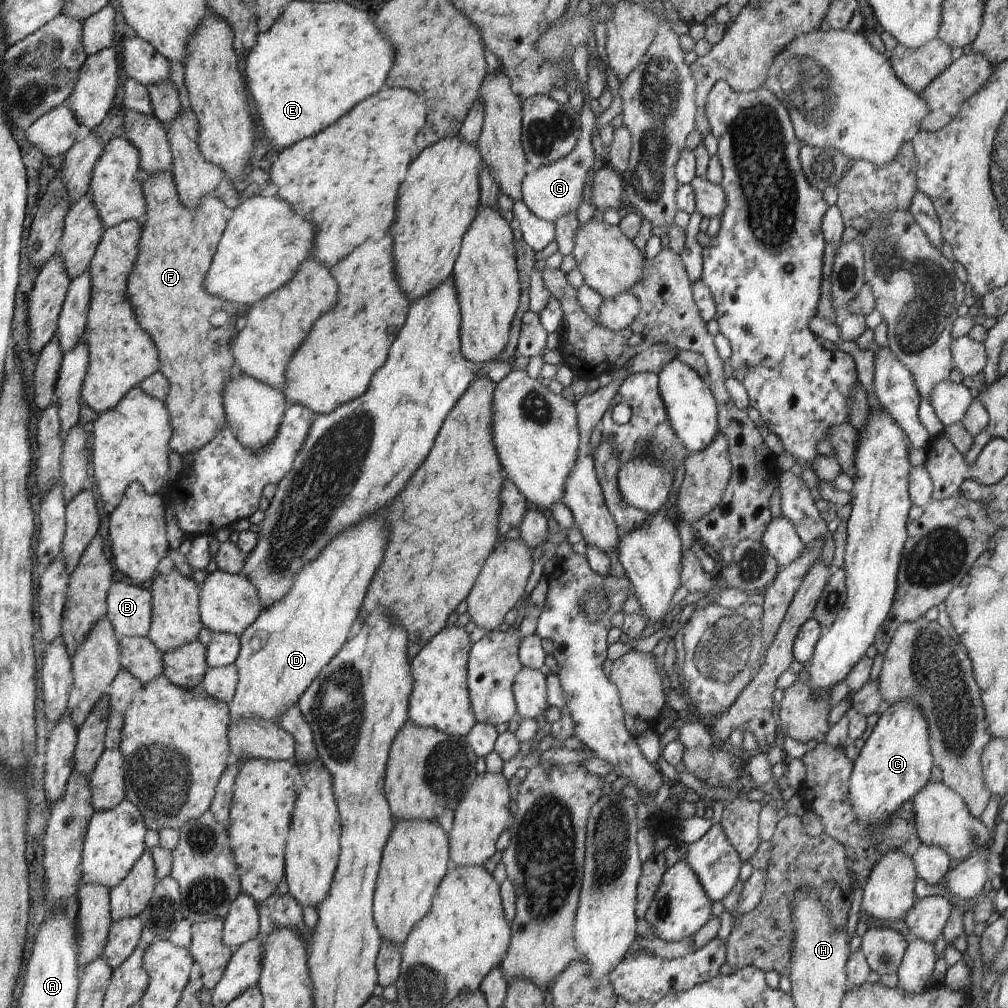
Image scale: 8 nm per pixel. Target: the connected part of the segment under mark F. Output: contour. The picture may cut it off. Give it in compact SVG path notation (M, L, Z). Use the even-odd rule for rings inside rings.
M168 173L153 175L142 174L139 178L142 192L146 201L146 222L141 224L141 235L137 244L137 257L133 269L127 276L127 301L134 310L138 324L152 336L158 358L160 358L160 372L170 380L170 392L164 404L167 406L172 436L169 446L173 451L184 456L187 452L194 452L207 445L215 434L227 426L227 416L223 405L223 386L230 380L230 368L235 363L230 344L238 332L234 326L237 320L238 304L224 302L220 298L210 296L202 288L202 280L212 264L212 259L220 242L227 220L222 216L222 209L226 206L214 194L201 198L195 209L188 208L180 202L173 176ZM210 312L228 312L228 324L220 330L210 326Z

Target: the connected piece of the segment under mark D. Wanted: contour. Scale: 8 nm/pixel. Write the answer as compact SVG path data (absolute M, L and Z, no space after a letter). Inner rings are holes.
M382 514L371 515L356 526L336 535L332 542L318 555L314 562L302 567L295 576L290 592L264 609L258 618L239 636L240 650L234 666L237 668L238 684L229 704L230 723L246 717L277 724L277 716L290 705L296 705L310 683L322 672L322 668L340 652L348 638L348 631L367 593L368 584L376 568L384 558L386 530L382 526Z

